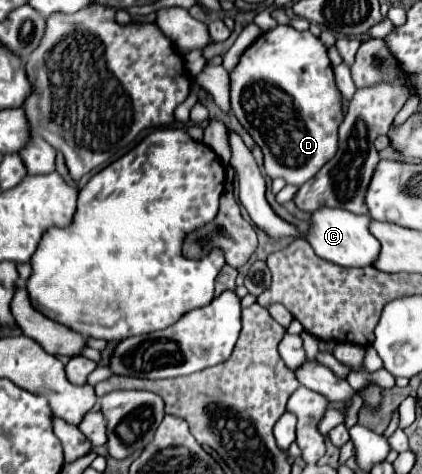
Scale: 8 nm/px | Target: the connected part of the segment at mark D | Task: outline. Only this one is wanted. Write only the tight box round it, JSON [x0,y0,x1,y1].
[230,25,344,185]

